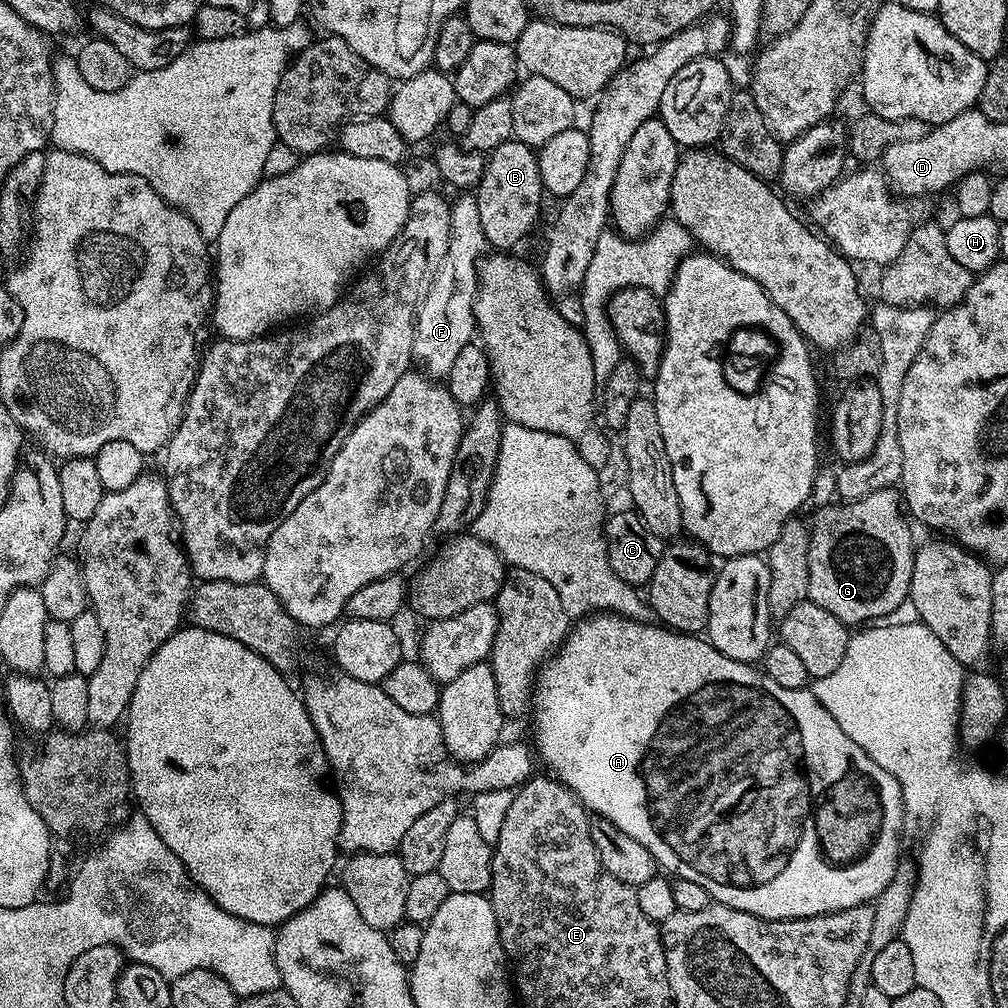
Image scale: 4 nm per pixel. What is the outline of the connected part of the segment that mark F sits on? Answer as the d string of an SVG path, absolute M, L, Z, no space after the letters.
M460 194L457 200L451 201L450 210L450 242L446 246L446 255L442 262L438 262L438 270L434 274L434 282L430 282L430 294L420 303L420 309L416 315L416 333L414 334L414 346L412 355L415 363L421 364L423 371L433 378L447 378L450 374L450 366L454 366L456 355L462 351L462 346L473 343L477 335L476 315L474 314L474 302L476 301L476 287L478 278L476 269L486 252L488 239L482 234L482 221L478 219L478 202L475 195Z

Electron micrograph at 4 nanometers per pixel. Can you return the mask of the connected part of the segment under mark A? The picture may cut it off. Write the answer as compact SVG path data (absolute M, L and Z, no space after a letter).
M610 612L577 619L551 659L539 669L530 708L533 713L536 711L534 748L539 763L541 760L549 768L545 769L565 784L589 813L614 822L622 834L630 834L634 842L642 842L665 873L698 882L717 904L749 912L764 920L793 920L875 901L882 890L890 886L890 878L894 878L894 870L902 859L900 827L906 821L902 790L894 774L886 774L858 742L844 733L811 690L786 690L786 686L778 686L778 682L759 667L726 658L726 654L699 635L673 632L656 622L627 620Z

